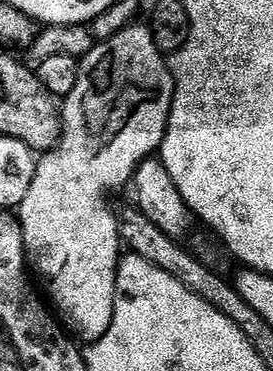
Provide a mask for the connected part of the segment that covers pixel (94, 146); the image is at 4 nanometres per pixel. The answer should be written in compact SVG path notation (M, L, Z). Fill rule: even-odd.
M139 22L132 23L121 34L113 38L96 43L95 49L89 55L83 57L79 65L79 77L77 86L73 86L73 94L69 94L61 104L61 119L63 121L63 133L59 135L59 142L50 152L42 153L38 157L33 174L33 186L29 186L29 194L20 202L17 215L19 225L23 231L23 244L27 247L27 263L32 269L39 271L39 276L43 279L43 284L47 287L47 292L51 295L50 303L61 321L62 327L76 341L90 346L95 341L101 339L105 330L113 322L115 313L115 283L117 282L117 270L121 259L121 241L119 238L119 217L116 209L111 209L111 195L119 192L123 187L130 185L135 178L137 166L141 162L152 159L158 153L159 147L163 144L163 139L167 133L167 123L171 117L171 107L175 97L175 83L171 77L171 69L163 52L157 50L157 42L153 42L153 34L150 27L139 25Z

